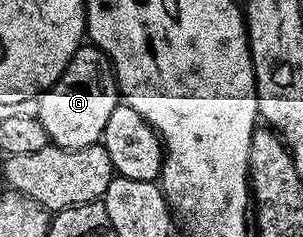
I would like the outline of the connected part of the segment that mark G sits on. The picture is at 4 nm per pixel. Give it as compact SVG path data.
M84 44L73 52L73 60L69 60L59 79L38 95L38 102L37 117L45 128L48 143L62 150L76 150L94 146L102 139L111 113L121 102L121 95L109 59L101 48Z

